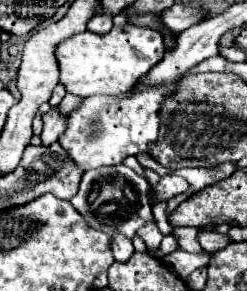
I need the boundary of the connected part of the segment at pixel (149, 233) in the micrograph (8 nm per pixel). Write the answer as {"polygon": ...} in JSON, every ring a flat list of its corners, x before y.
{"polygon":[[144,224,140,230,138,230,138,236,144,240,147,248,156,248,158,244,162,241,163,235,154,224]]}

